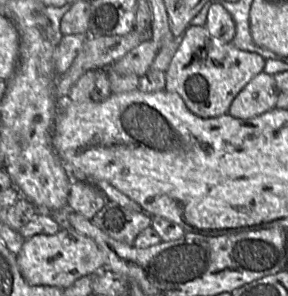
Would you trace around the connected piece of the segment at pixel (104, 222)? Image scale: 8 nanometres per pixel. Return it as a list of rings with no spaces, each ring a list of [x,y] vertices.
[[[109,201],[91,219],[92,224],[101,229],[111,238],[134,246],[136,237],[151,226],[152,216],[120,206]]]

